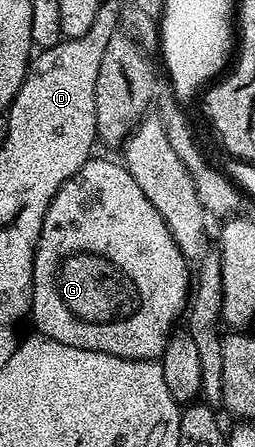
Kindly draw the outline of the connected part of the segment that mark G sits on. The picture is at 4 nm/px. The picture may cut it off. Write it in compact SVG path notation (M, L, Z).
M91 157L88 159L83 165L83 169L79 169L79 173L75 173L75 177L71 177L61 186L59 193L55 193L55 197L43 217L43 229L33 258L31 320L33 319L34 325L37 326L34 328L40 334L45 335L48 339L59 341L63 345L71 345L75 349L102 351L124 359L157 361L165 352L167 341L175 330L173 322L180 315L181 319L186 310L187 300L191 295L191 267L185 254L182 253L176 241L171 237L169 227L163 221L163 217L159 217L159 209L155 209L155 205L151 205L151 201L147 201L147 193L143 193L143 189L139 189L139 181L135 181L135 177L131 177L131 173L125 168L124 162L112 163L109 159L97 158Z

